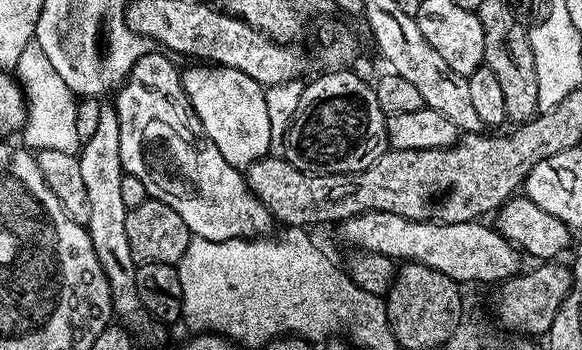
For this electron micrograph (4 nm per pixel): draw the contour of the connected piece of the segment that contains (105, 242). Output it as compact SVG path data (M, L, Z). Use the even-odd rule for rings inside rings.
M104 102L100 105L98 114L98 127L94 129L94 135L83 141L78 153L80 169L82 170L82 182L86 186L86 198L90 201L90 218L86 225L90 234L90 242L94 246L94 254L98 254L98 262L106 274L106 282L110 284L112 295L112 310L117 317L141 315L140 299L136 293L136 269L138 262L132 257L130 241L126 238L126 214L129 208L122 202L121 183L125 170L120 157L120 123L115 107L111 103Z

